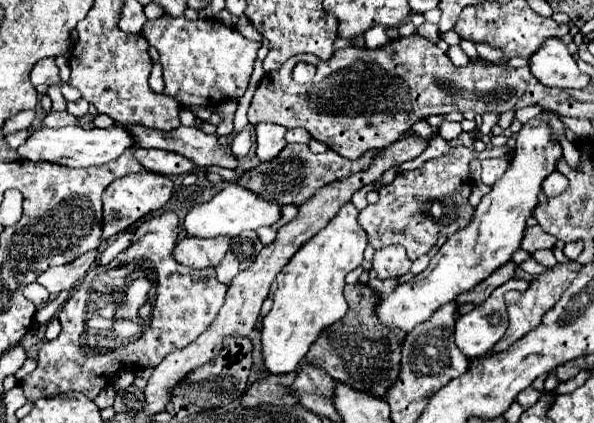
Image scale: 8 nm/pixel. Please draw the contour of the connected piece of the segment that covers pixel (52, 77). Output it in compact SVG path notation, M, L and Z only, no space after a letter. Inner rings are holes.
M43 58L39 60L33 70L31 70L31 84L39 86L39 84L57 84L63 86L63 80L59 76L59 66L55 64L55 58Z

